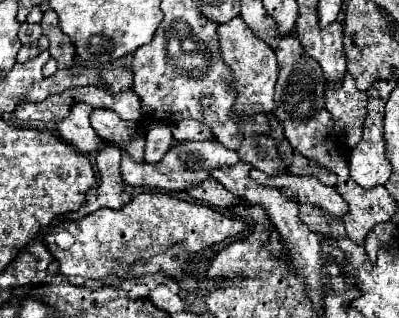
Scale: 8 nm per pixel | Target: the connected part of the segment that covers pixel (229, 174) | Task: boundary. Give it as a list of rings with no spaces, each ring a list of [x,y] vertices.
[[[238,162],[234,166],[220,166],[218,170],[212,170],[212,178],[222,182],[234,196],[244,196],[250,188],[258,188],[258,184],[250,178],[250,170],[250,164]]]

